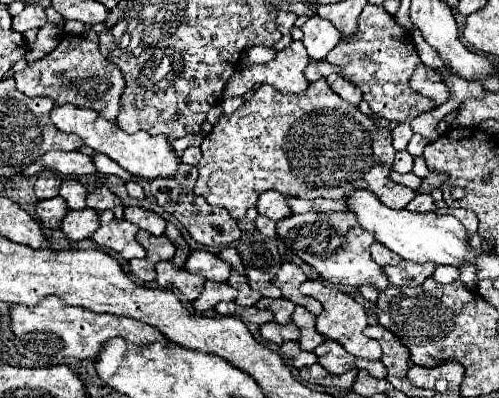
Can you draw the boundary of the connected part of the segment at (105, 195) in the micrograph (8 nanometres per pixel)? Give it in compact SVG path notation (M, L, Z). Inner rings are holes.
M96 188L94 192L90 192L88 198L86 198L86 204L88 204L88 208L92 208L96 212L112 210L116 220L124 218L124 204L122 204L122 200L116 194L112 194L108 188Z

